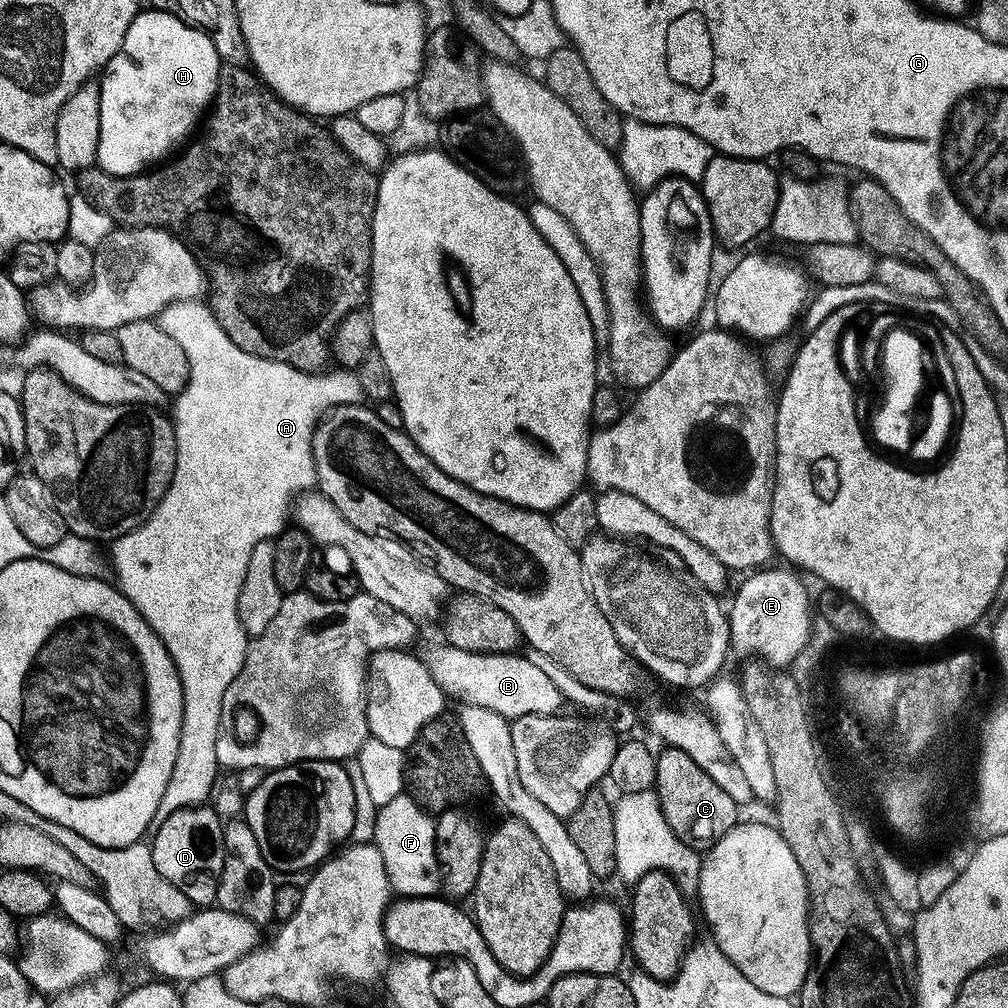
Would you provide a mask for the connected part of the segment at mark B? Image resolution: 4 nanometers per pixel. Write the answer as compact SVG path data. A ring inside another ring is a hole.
M451 646L436 648L426 663L434 682L449 697L465 705L485 708L513 720L523 715L555 716L561 711L562 697L554 682L523 654L511 652L467 652Z

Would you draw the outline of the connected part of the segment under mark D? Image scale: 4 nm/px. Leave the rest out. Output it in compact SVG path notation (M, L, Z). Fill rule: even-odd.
M212 806L178 809L151 837L154 866L166 882L174 882L182 894L196 906L216 904L216 891L224 865L224 825Z

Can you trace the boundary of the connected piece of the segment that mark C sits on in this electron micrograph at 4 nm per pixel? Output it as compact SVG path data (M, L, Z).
M665 747L656 757L656 782L654 791L660 809L674 834L697 850L713 848L725 834L738 823L738 806L686 750Z

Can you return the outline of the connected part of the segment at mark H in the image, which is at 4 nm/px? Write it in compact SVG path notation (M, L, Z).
M142 10L136 15L134 22L130 22L130 30L126 30L126 38L118 54L114 54L103 69L104 80L99 81L100 138L107 152L109 148L108 171L115 176L135 176L137 172L163 161L163 156L171 148L179 149L193 135L192 127L201 123L211 105L221 67L220 55L214 50L214 42L210 42L207 32L193 28L170 12Z

